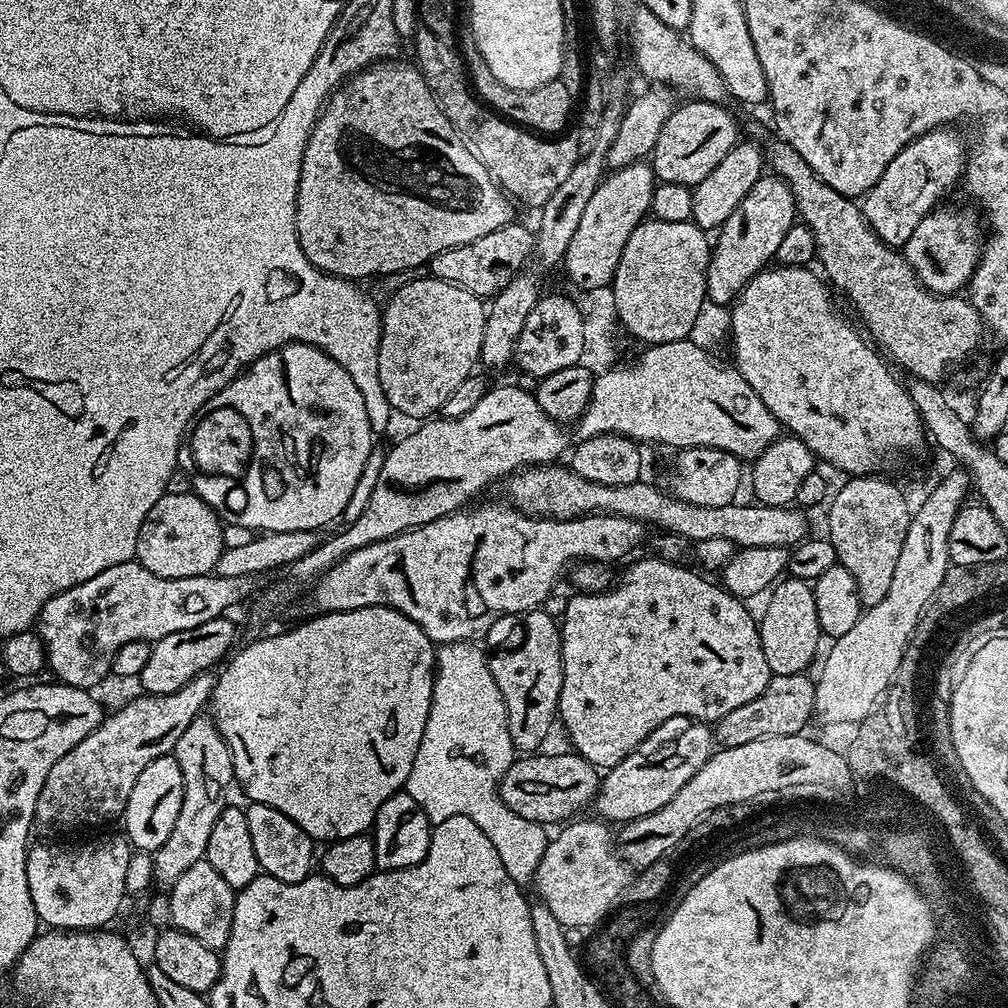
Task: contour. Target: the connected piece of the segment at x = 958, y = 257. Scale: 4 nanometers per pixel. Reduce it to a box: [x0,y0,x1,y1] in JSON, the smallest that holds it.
[902,209,982,296]

